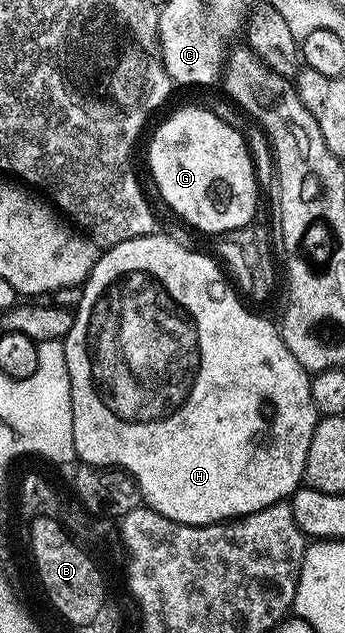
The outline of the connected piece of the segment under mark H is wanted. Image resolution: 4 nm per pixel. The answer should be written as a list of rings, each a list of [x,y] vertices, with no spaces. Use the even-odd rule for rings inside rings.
[[[164,233],[135,237],[102,250],[95,266],[89,268],[89,278],[80,288],[81,300],[75,306],[73,324],[63,340],[71,385],[73,450],[76,458],[81,458],[80,462],[90,467],[116,467],[126,471],[137,482],[141,498],[148,506],[171,521],[196,527],[240,519],[242,515],[267,509],[267,505],[288,500],[302,486],[307,449],[311,449],[311,433],[315,433],[319,418],[311,401],[310,372],[299,365],[295,357],[291,357],[291,349],[282,343],[274,324],[272,327],[263,316],[248,311],[241,304],[242,296],[231,286],[222,264],[210,255],[192,251]]]

